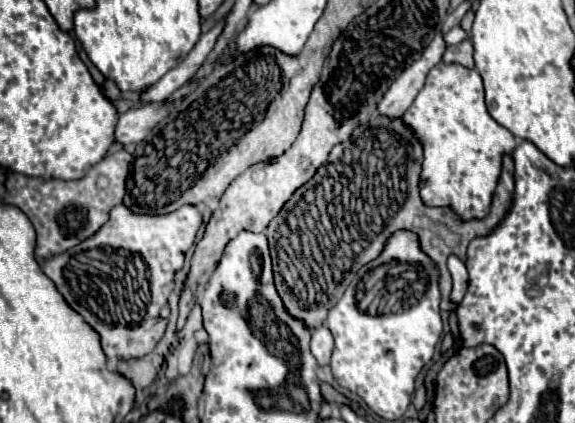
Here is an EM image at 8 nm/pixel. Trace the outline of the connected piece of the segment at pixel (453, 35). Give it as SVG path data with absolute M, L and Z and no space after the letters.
M455 26L455 28L451 28L451 30L445 34L445 42L447 42L447 44L459 44L459 42L463 42L465 38L469 38L469 36L467 36L467 32L465 32L461 26Z

